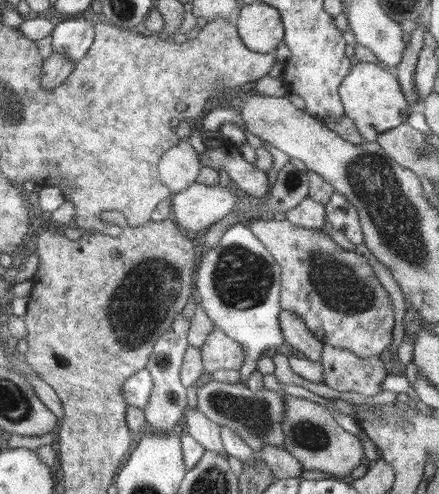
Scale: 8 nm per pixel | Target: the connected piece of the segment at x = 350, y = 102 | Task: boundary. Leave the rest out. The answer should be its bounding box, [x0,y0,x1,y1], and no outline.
[339,61,410,142]

